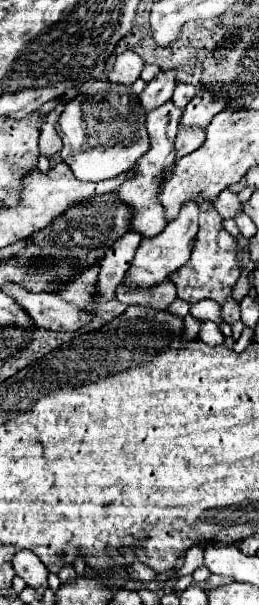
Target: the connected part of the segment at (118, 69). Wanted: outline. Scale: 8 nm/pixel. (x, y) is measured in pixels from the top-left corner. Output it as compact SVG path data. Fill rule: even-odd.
M124 51L116 57L116 63L108 73L108 81L120 83L120 85L132 85L140 77L142 67L144 67L144 61L140 55L136 55L134 51Z

